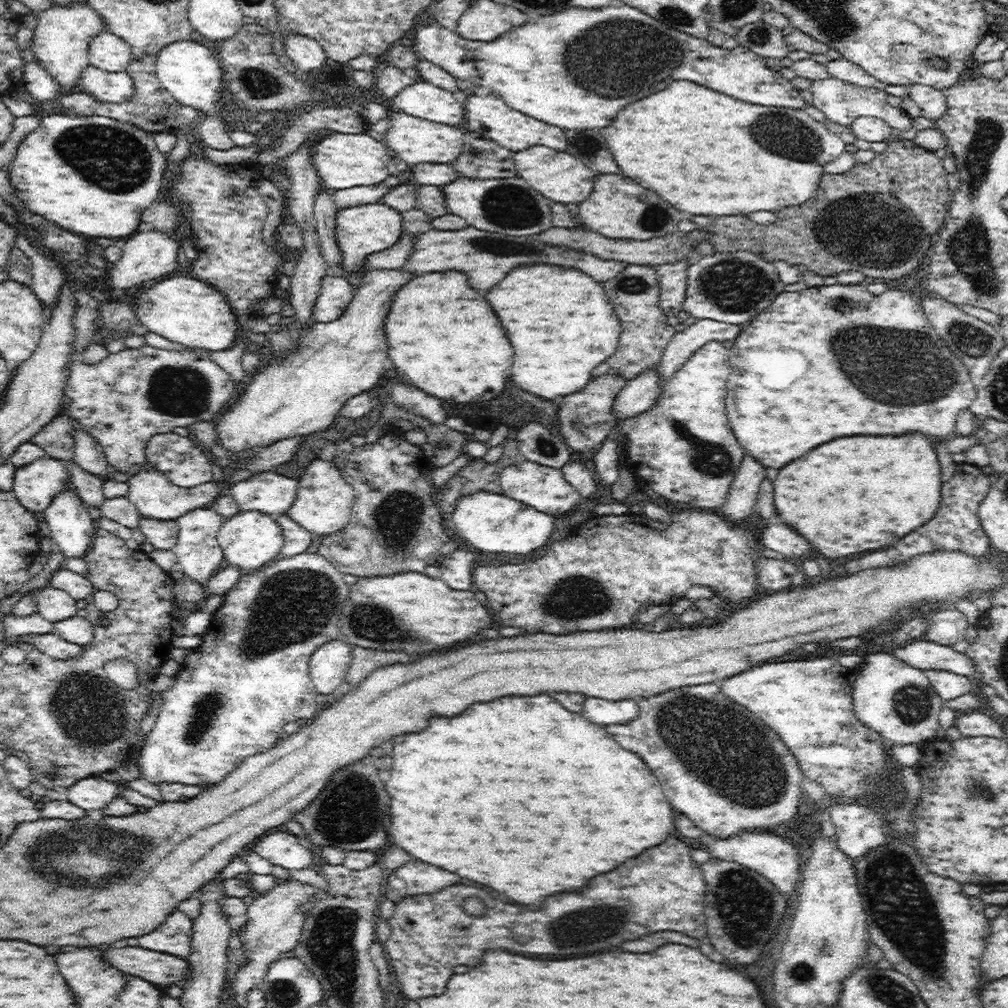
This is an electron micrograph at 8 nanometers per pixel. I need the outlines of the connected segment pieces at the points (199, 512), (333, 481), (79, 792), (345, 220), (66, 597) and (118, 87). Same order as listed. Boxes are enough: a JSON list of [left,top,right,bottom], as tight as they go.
[[173,508,224,588],[287,459,356,537],[65,776,119,811],[335,202,403,273],[32,587,76,623],[78,64,134,102]]

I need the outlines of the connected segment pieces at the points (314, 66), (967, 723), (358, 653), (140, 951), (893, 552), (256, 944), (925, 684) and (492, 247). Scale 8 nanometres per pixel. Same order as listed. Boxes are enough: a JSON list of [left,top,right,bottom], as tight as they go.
[[283,32,328,73],[954,712,1005,738],[345,645,412,688],[104,946,188,987],[846,462,991,574],[231,878,317,1007],[852,652,944,745],[403,226,628,290]]

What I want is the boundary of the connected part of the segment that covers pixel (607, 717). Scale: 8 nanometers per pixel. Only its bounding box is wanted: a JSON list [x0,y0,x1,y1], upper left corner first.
[582,698,638,724]

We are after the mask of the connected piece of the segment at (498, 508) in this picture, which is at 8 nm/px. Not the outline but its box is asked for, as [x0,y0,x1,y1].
[452,492,556,554]

